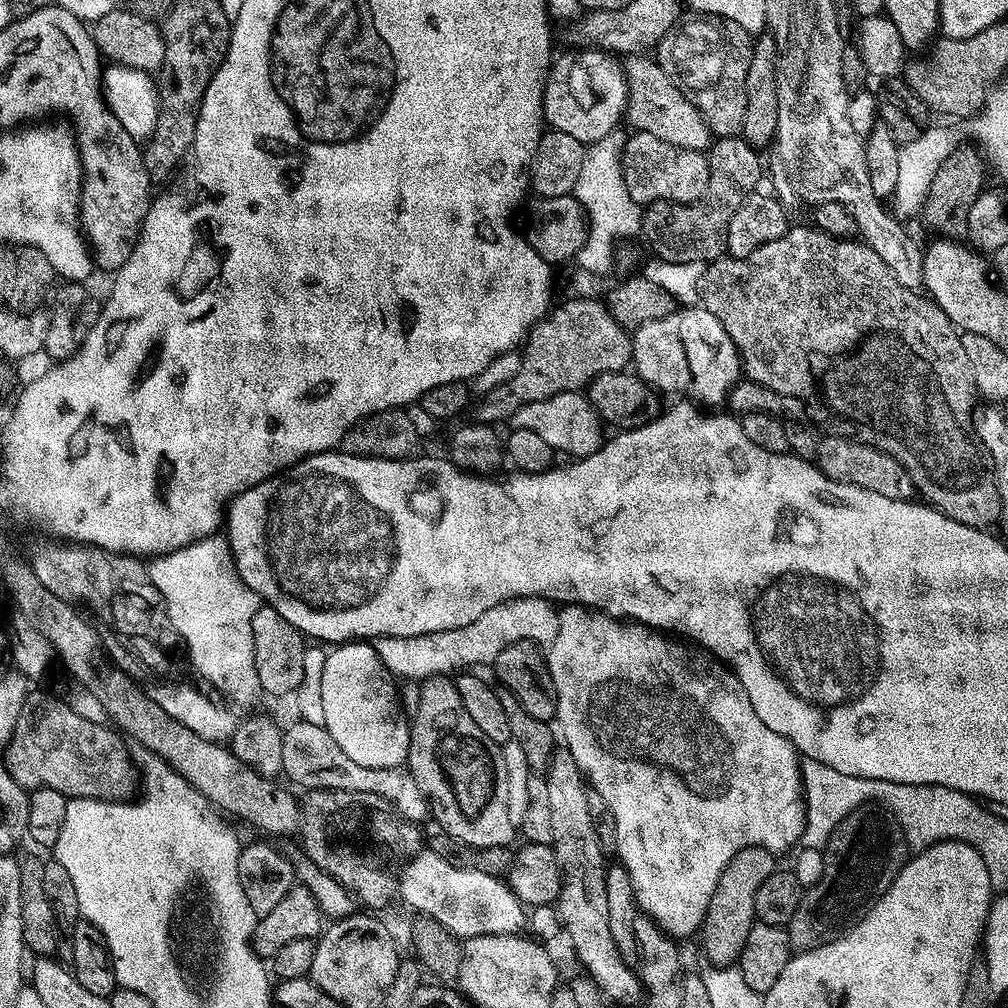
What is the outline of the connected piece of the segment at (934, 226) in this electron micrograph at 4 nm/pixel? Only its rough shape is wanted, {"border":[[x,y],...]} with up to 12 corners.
{"border":[[958,146],[938,166],[922,217],[940,238],[968,235],[984,191],[979,147]]}

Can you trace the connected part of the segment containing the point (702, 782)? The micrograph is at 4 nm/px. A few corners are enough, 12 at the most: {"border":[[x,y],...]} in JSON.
{"border":[[569,604],[563,747],[640,909],[701,931],[804,835],[795,746],[707,651]]}

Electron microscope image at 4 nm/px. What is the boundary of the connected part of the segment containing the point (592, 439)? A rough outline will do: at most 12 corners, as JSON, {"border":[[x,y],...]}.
{"border":[[583,391],[523,405],[512,428],[557,453],[594,454],[605,425]]}

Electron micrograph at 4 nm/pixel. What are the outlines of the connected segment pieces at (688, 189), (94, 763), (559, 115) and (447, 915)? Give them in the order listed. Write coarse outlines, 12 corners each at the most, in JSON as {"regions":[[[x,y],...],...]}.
{"regions":[[[633,131],[620,161],[634,202],[702,199],[704,152]],[[29,691],[2,762],[25,790],[127,801],[129,745]],[[595,48],[555,57],[544,122],[584,145],[617,131],[624,65]],[[430,850],[398,876],[450,935],[511,936],[525,905],[501,877]]]}

